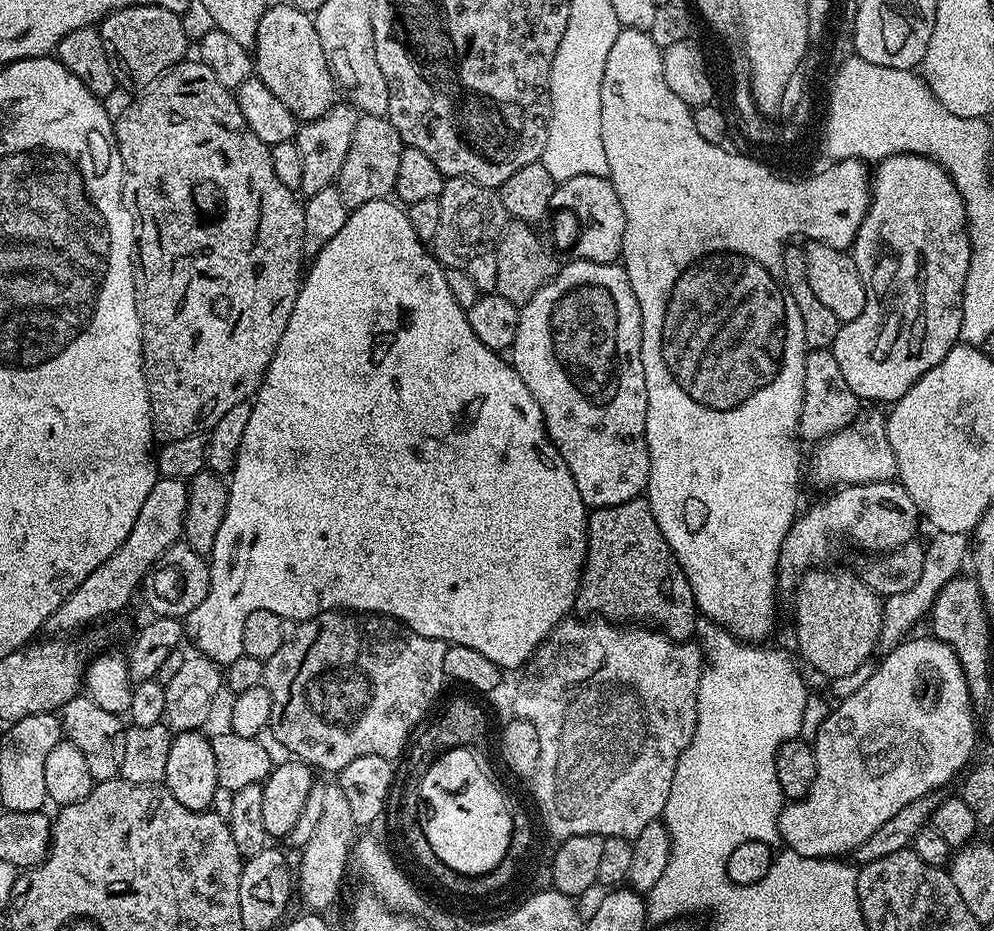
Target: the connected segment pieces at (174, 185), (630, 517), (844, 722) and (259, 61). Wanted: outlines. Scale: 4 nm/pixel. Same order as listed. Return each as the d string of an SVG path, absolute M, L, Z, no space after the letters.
M185 58L181 60L180 63L175 64L169 72L164 73L164 75L161 76L151 88L141 91L137 96L140 97L138 97L133 104L128 104L121 110L120 117L118 115L115 117L114 127L116 130L116 145L118 146L118 154L122 158L122 174L124 175L124 210L128 213L132 221L132 227L134 229L134 236L136 239L134 244L136 309L138 310L140 329L142 330L144 373L146 374L148 393L150 394L150 406L152 407L152 426L157 437L164 436L160 438L163 438L165 441L169 441L177 440L178 438L186 438L187 436L195 436L203 433L205 429L211 430L218 422L218 418L222 418L222 414L226 414L226 410L230 410L234 406L251 401L253 397L255 397L256 391L258 391L261 384L263 384L266 370L270 366L270 362L278 350L278 342L286 330L286 322L290 322L290 314L294 310L294 302L300 293L300 285L302 283L302 265L306 260L304 254L304 206L301 197L297 195L293 189L282 186L282 181L278 179L278 174L274 174L272 149L269 145L262 142L262 138L258 138L258 134L254 134L254 130L250 130L248 128L246 118L242 118L242 110L238 106L233 89L222 86L222 82L218 82L218 77L214 74L214 70L210 70L210 66L203 64L199 58Z
M637 498L618 506L591 509L588 517L588 553L584 568L580 571L580 589L574 608L588 618L647 622L677 642L688 642L695 637L698 619L696 599L682 566L678 566L678 558L674 558L666 538L662 538L662 530L658 530L658 522L654 522L647 499Z
M931 634L920 636L917 640L907 638L888 655L884 656L873 667L870 678L866 678L866 686L862 686L854 694L850 694L850 698L839 701L835 705L825 721L822 722L817 736L814 739L814 747L816 750L816 777L810 786L808 795L803 800L794 800L785 803L783 810L780 812L778 821L779 833L781 841L791 851L802 854L803 856L815 856L817 858L844 858L855 853L858 846L862 846L862 842L866 842L866 838L870 838L870 834L874 834L874 830L878 830L878 826L882 826L885 822L890 822L890 818L894 818L894 814L898 814L898 810L902 810L902 806L910 806L910 802L914 802L923 796L933 795L943 784L948 783L954 776L959 777L961 773L969 767L968 759L972 756L972 751L976 748L976 728L978 732L978 720L972 717L974 705L972 695L968 689L966 682L966 674L962 670L962 666L958 662L958 658L954 654L954 650L946 642L936 639Z
M287 2L273 3L262 14L254 45L254 72L262 82L266 82L266 87L285 103L286 108L293 112L297 121L322 118L322 114L326 114L338 103L338 85L332 74L332 66L322 50L322 42L318 39L315 19Z

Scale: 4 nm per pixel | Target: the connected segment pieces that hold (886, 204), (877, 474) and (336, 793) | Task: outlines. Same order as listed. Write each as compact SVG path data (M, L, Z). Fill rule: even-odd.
M899 152L897 156L888 156L875 165L874 183L871 185L871 189L872 201L868 203L868 212L864 215L862 226L856 232L856 243L850 249L852 261L858 266L858 274L862 278L866 290L866 306L862 310L862 314L858 314L858 318L841 323L838 338L834 338L831 350L834 358L838 358L838 367L842 370L842 378L846 378L846 386L850 386L852 393L861 401L888 400L887 402L895 402L902 398L902 394L906 394L906 390L910 390L914 386L914 382L918 382L918 378L922 378L922 374L934 370L934 366L938 366L938 362L942 362L942 358L946 358L946 354L950 354L950 350L956 347L960 339L962 298L964 297L966 274L970 270L972 261L972 241L968 239L968 215L964 209L962 194L958 194L958 186L954 186L950 174L936 160L932 160L928 156L916 156L913 152Z
M861 411L851 424L847 424L842 430L832 433L825 440L819 441L812 452L812 474L824 484L831 486L843 486L846 484L869 484L870 482L882 482L892 480L896 476L896 459L894 450L890 450L890 442L886 434L886 416L880 412Z
M339 782L324 784L324 805L318 827L310 837L310 842L299 853L298 896L304 899L305 909L316 914L327 913L327 908L340 896L340 887L344 884L344 870L350 866L350 853L357 843L358 825L350 811L350 798L342 790Z

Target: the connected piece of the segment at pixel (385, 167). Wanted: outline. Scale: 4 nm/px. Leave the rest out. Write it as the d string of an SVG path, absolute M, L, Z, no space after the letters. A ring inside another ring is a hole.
M361 115L358 126L354 126L354 142L350 142L346 162L342 162L342 170L336 175L334 185L342 194L342 202L346 202L349 210L393 195L398 178L398 165L402 163L405 147L403 138L398 134L398 130L394 130L387 115Z

